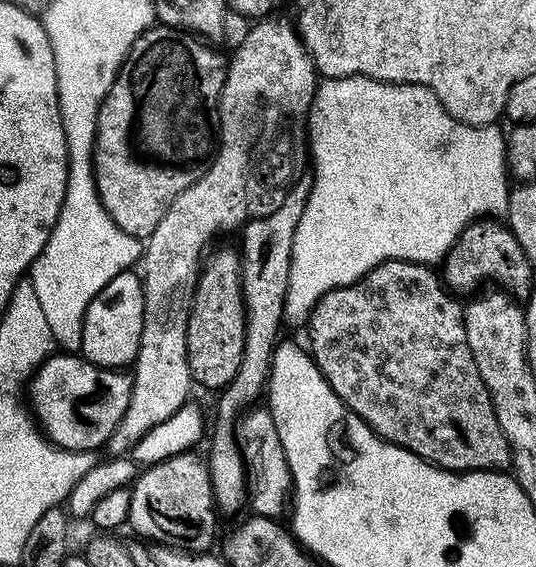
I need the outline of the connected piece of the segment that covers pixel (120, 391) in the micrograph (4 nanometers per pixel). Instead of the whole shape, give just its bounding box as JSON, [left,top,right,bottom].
[29,352,133,452]

